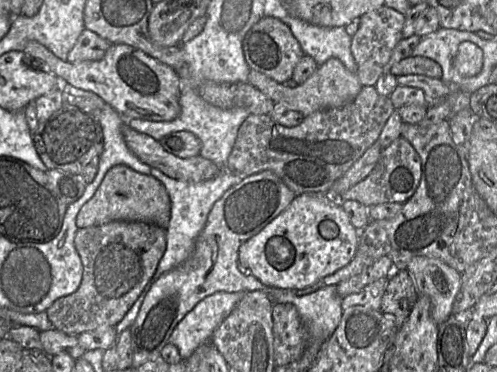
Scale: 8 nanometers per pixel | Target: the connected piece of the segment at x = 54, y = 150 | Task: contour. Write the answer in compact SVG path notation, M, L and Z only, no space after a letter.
M66 99L60 109L39 123L32 137L36 151L48 169L78 175L87 184L93 181L104 148L104 137L97 112L82 109L74 100Z

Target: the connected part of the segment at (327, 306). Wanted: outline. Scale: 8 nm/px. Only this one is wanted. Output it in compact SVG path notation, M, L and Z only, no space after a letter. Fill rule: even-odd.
M337 285L324 286L301 296L294 291L276 288L271 290L270 298L273 303L291 303L296 307L306 327L308 342L325 343L337 328L343 313Z

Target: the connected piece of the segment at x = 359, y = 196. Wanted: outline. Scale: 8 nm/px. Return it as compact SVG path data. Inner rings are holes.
M403 137L384 148L371 173L362 181L342 193L339 201L356 200L365 206L399 202L405 203L417 190L422 176L422 162L412 144Z

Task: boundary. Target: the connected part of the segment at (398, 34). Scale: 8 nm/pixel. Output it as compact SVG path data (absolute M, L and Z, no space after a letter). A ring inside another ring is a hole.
M382 5L360 17L360 26L352 36L351 53L357 65L356 75L362 86L375 86L378 78L384 73L384 66L402 39L405 15L393 8Z

